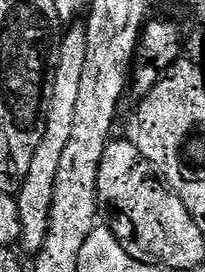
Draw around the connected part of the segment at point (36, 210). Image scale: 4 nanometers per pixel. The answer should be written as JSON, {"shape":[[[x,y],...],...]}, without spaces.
{"shape":[[[75,22],[62,36],[60,47],[60,61],[54,70],[59,74],[55,103],[51,111],[51,125],[47,137],[36,149],[31,159],[31,167],[25,178],[21,181],[20,193],[17,193],[18,207],[20,209],[22,238],[21,243],[31,253],[37,253],[43,248],[43,243],[49,231],[49,215],[51,211],[52,198],[58,176],[59,165],[63,151],[71,139],[72,126],[75,123],[75,108],[79,101],[80,82],[83,77],[83,66],[86,64],[86,51],[89,48],[90,35],[88,26],[83,22]]]}

